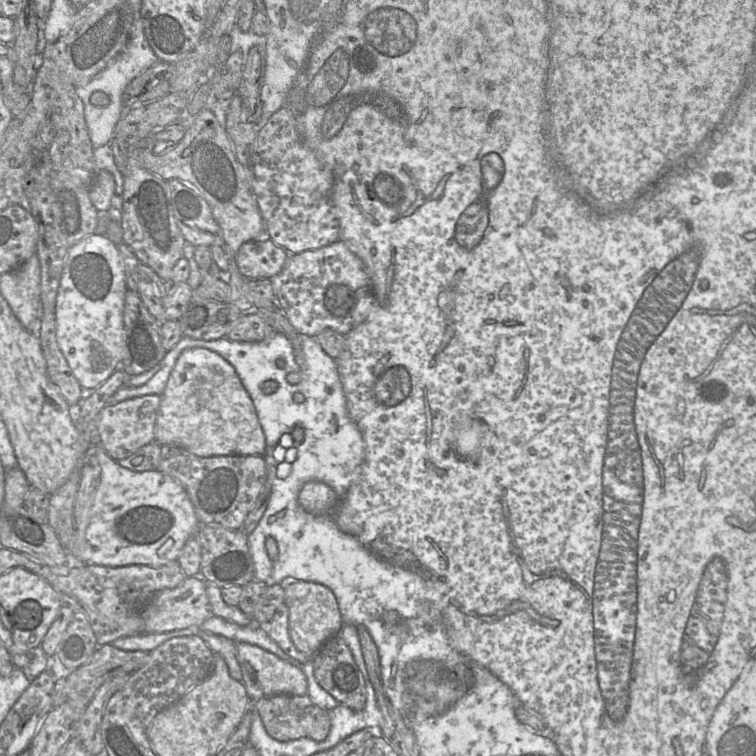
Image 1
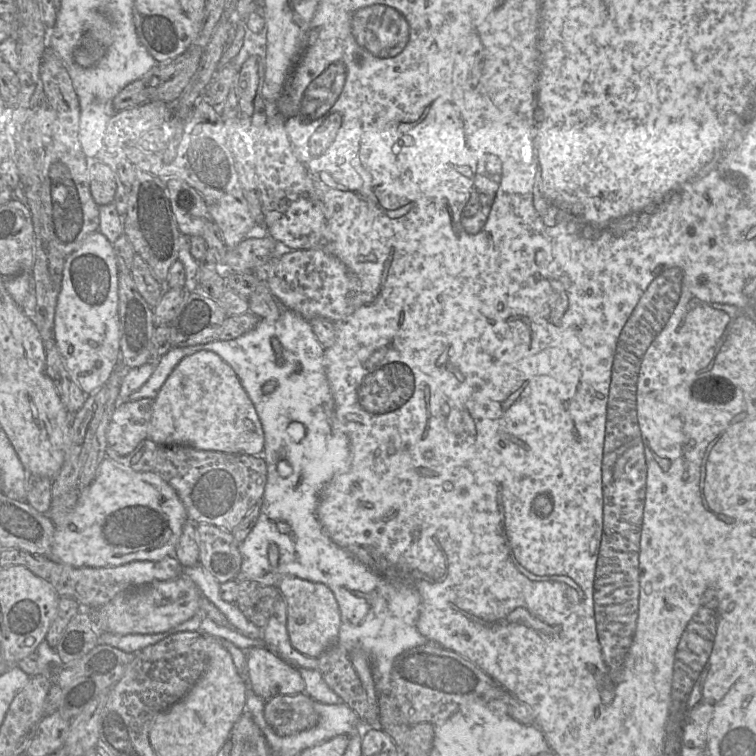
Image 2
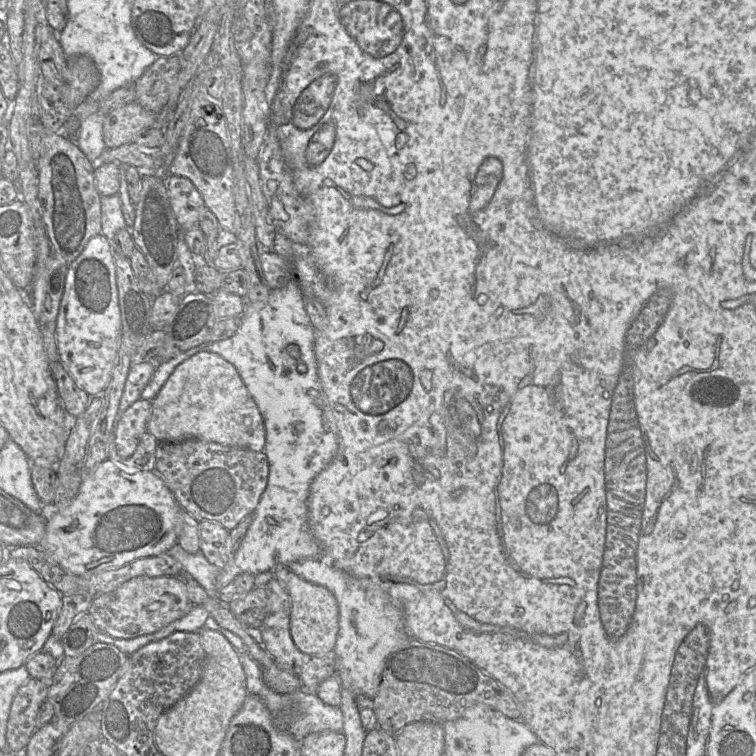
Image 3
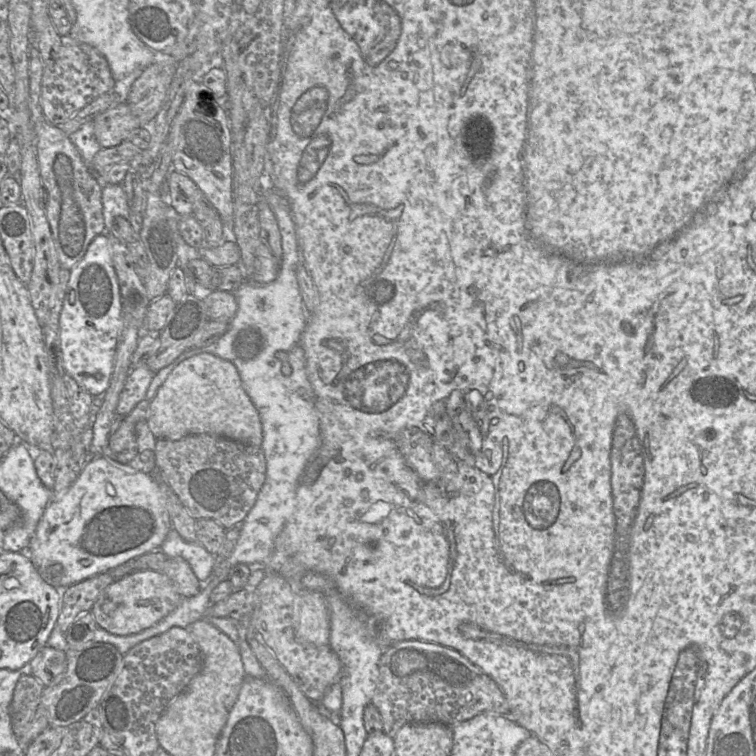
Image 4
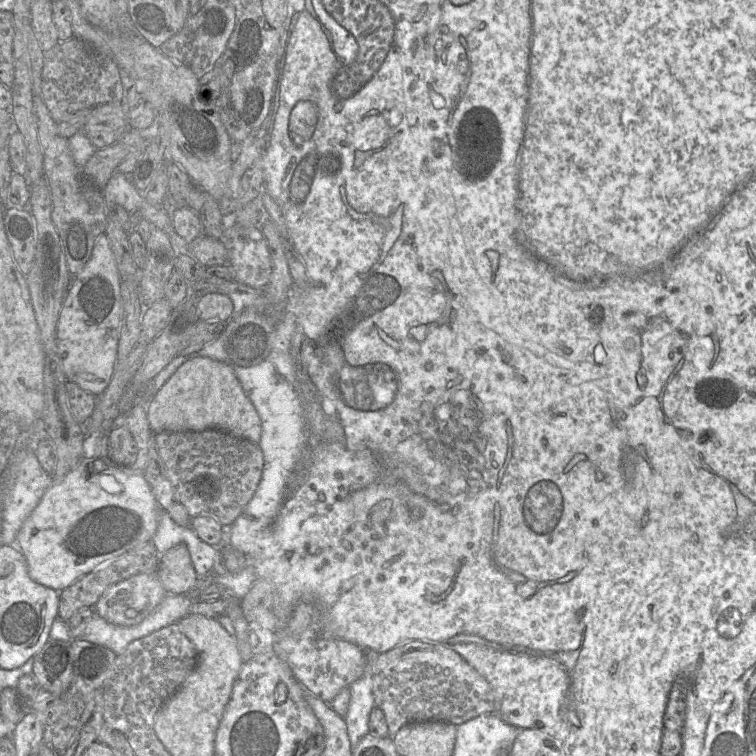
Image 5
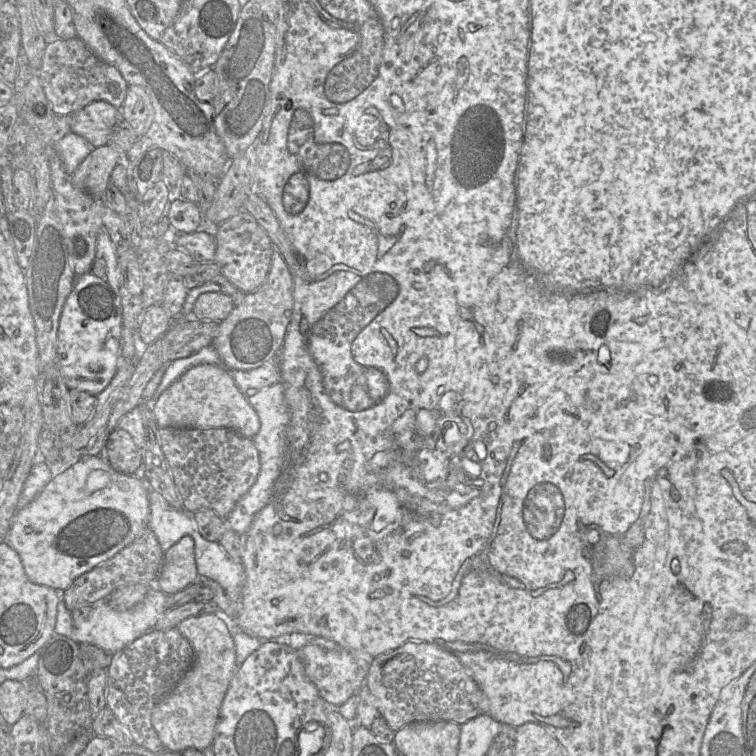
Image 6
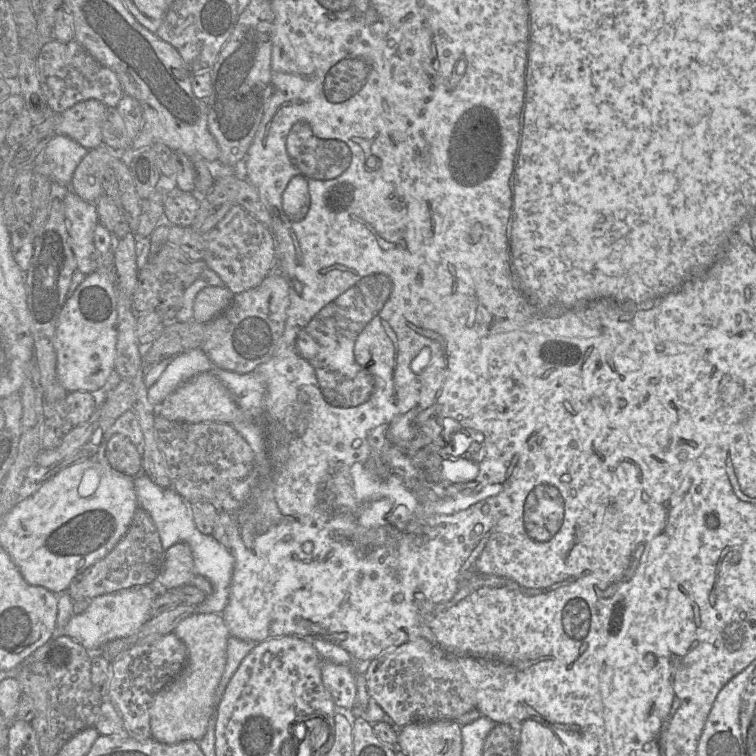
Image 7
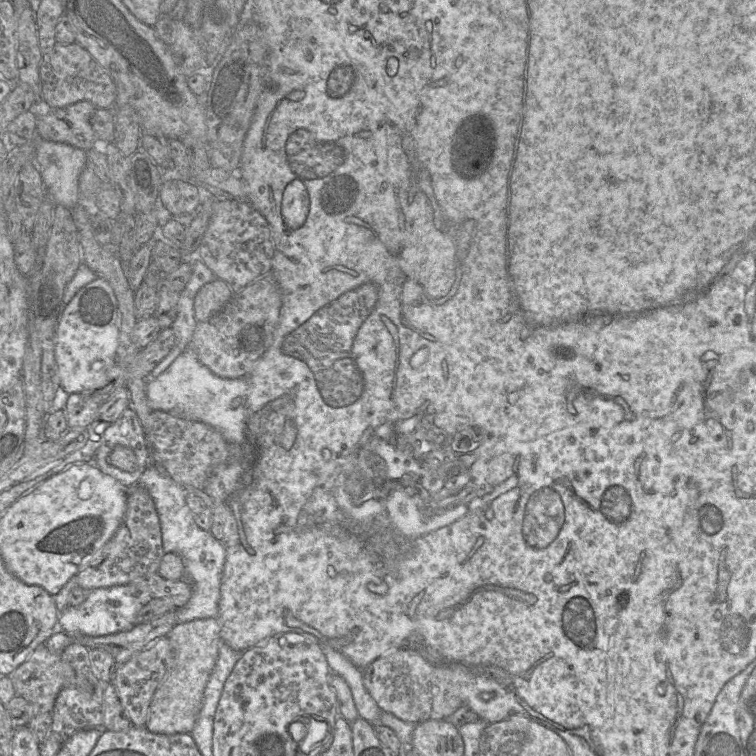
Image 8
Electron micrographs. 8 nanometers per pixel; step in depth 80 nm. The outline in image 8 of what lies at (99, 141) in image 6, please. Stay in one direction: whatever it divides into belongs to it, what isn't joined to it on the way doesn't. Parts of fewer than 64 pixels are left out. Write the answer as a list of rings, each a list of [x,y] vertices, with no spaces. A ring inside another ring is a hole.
[[[89,101],[51,108],[46,114],[37,116],[37,136],[46,141],[66,143],[87,151],[97,139],[90,124],[94,109],[95,106]]]

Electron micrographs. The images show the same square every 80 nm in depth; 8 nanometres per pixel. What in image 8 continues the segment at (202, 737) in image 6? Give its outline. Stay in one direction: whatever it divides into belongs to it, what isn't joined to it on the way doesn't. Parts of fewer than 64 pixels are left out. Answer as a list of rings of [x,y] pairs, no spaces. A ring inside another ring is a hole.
[[[207,618],[176,624],[167,637],[174,649],[173,667],[154,693],[145,727],[155,734],[190,734],[197,722],[204,690],[218,658],[221,644],[219,621],[217,618]]]

